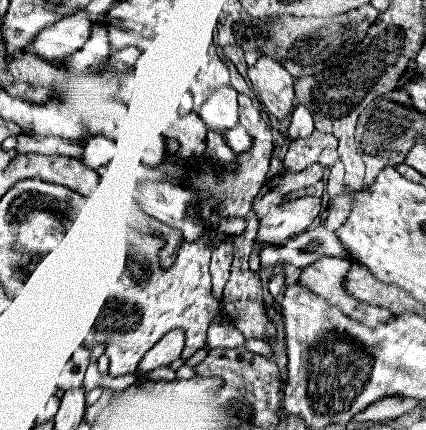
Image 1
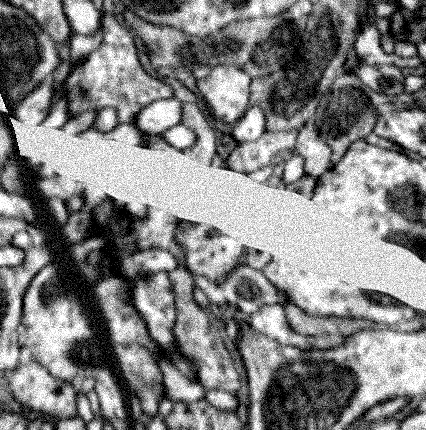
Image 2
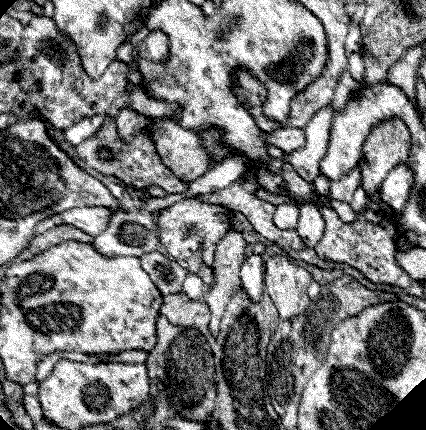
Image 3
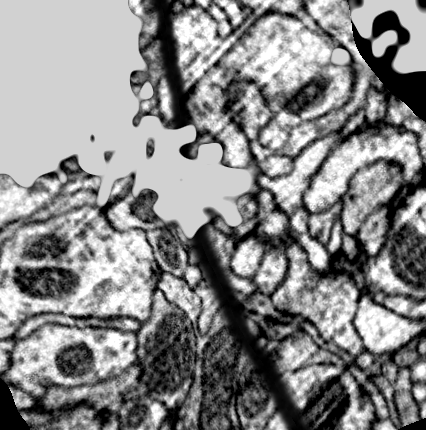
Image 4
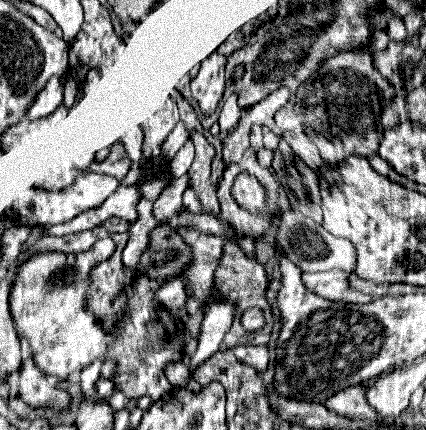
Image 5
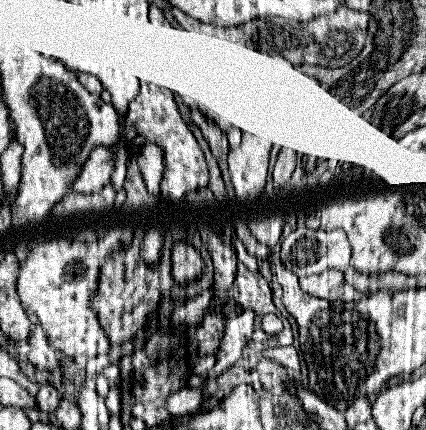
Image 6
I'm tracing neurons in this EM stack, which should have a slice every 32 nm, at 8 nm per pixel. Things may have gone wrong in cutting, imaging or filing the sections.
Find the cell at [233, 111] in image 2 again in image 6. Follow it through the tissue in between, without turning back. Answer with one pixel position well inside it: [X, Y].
[248, 174]

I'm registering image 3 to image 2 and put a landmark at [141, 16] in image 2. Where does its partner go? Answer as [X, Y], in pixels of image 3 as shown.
[384, 304]

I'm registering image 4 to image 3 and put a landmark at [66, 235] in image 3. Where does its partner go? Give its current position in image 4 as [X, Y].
[89, 201]

